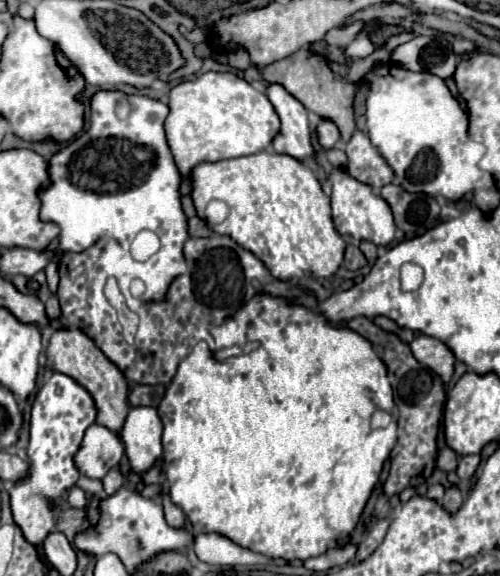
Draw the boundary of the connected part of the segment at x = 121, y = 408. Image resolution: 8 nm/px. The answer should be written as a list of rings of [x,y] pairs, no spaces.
[[[77,328],[53,330],[49,344],[45,348],[45,358],[47,358],[45,362],[47,370],[71,376],[73,380],[77,380],[77,384],[81,384],[93,396],[97,406],[97,424],[107,426],[113,432],[119,432],[123,428],[123,422],[129,412],[129,402],[127,402],[129,386],[121,370],[111,360],[105,358],[105,354],[93,344],[89,336],[85,336],[85,332]]]

